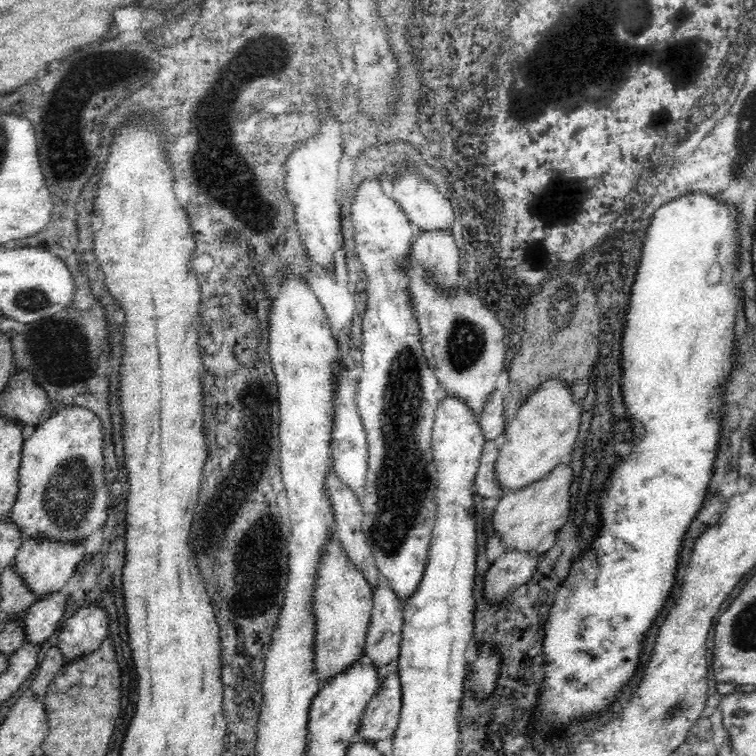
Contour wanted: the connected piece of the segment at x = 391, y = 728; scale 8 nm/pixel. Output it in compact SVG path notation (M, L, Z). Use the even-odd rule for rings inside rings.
M393 669L385 677L380 676L378 690L363 712L357 739L378 741L392 737L397 730L398 719L401 718L402 695L400 669Z

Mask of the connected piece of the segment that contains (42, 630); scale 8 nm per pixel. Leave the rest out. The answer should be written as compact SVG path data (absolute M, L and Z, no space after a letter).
M60 589L43 593L23 616L23 631L25 640L30 644L41 645L46 642L54 632L58 622L65 613L68 598L62 596Z

